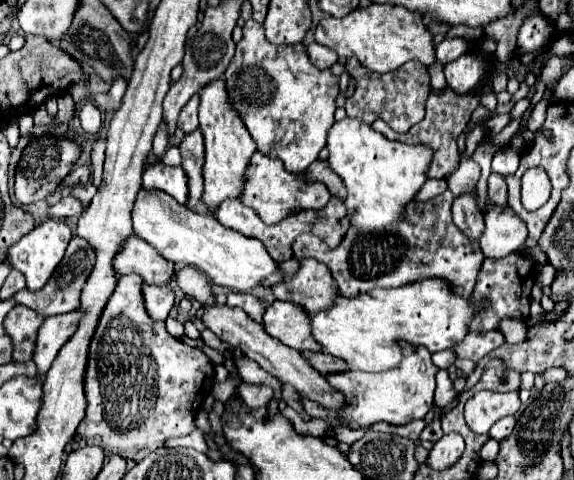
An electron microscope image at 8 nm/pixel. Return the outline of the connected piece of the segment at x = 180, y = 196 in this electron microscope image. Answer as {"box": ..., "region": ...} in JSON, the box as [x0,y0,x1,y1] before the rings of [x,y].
{"box":[142,162,188,204],"region":[[[162,162],[154,166],[146,166],[142,176],[142,188],[164,190],[180,204],[188,202],[188,176],[182,166],[170,168],[170,166],[164,166]]]}

